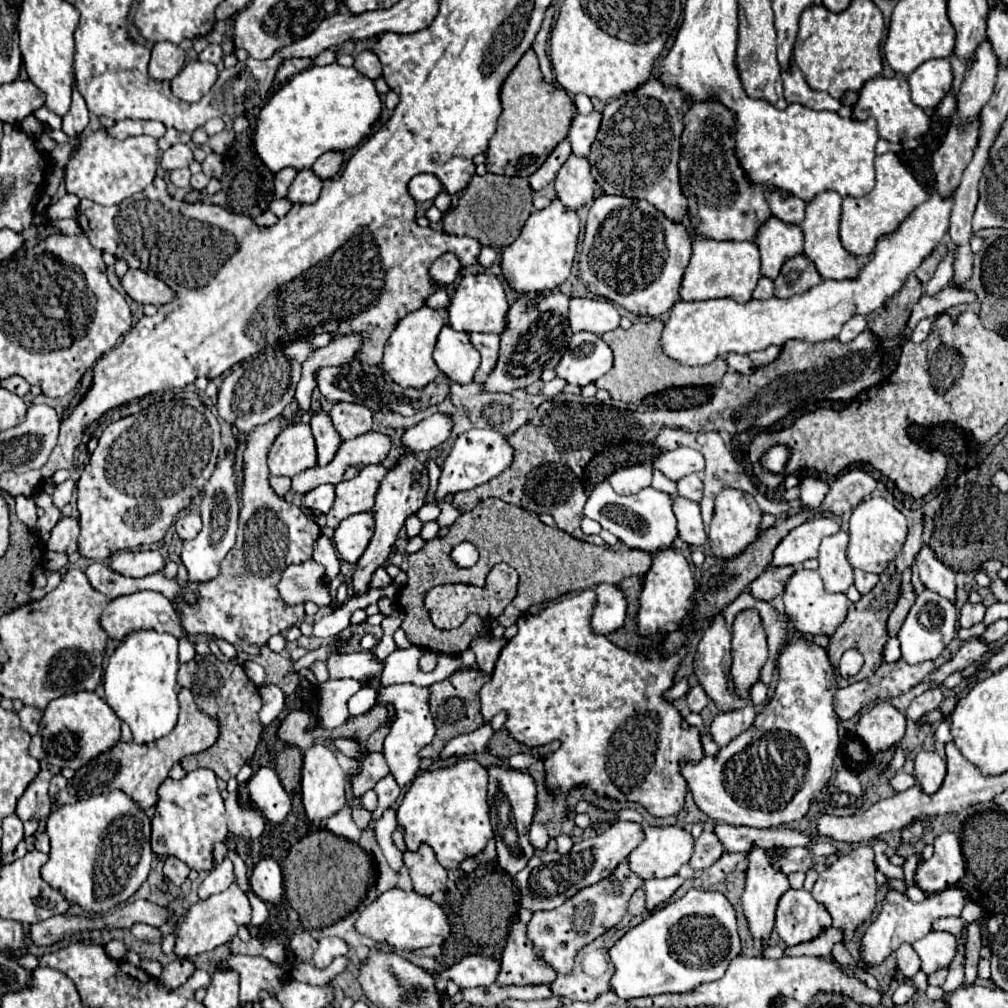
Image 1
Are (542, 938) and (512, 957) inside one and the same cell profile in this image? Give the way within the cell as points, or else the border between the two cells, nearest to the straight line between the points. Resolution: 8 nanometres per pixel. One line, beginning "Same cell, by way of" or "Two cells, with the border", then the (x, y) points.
Two cells, with the border (527, 924), (531, 942), (536, 946), (539, 954), (558, 973)

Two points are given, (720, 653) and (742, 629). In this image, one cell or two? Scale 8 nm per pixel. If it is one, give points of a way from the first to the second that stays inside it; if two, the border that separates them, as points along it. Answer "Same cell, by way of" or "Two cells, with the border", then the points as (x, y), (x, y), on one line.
Two cells, with the border (731, 626), (732, 662), (730, 667), (730, 685), (734, 687), (735, 694), (739, 698), (742, 698), (743, 700), (751, 699)

